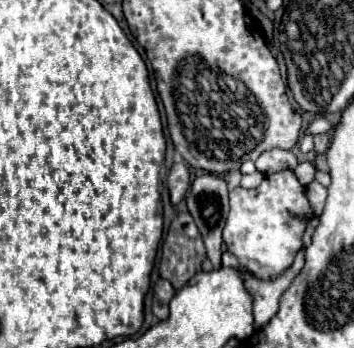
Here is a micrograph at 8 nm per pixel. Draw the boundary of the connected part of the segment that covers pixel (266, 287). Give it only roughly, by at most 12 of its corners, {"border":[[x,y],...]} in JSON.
{"border":[[305,248],[291,268],[273,282],[247,280],[253,298],[255,328],[277,314],[283,290],[305,263]]}

